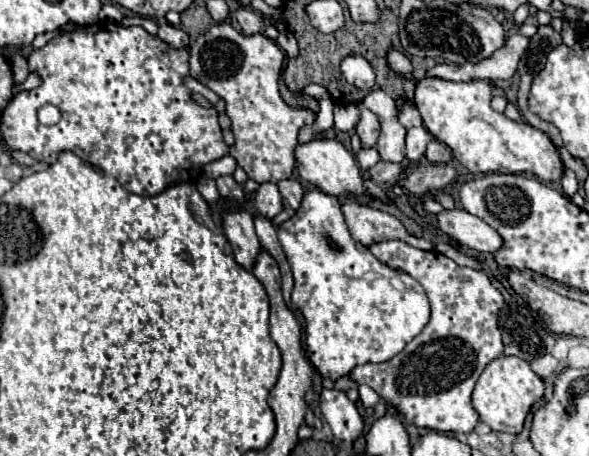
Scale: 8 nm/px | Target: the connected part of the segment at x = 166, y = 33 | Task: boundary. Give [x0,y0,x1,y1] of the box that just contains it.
[158,20,188,50]

